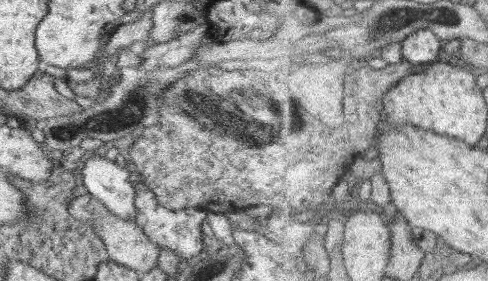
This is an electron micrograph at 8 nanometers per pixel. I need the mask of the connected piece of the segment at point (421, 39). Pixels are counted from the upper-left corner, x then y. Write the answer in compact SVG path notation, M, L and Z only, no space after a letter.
M426 28L414 32L403 44L407 61L433 64L439 60L445 41L432 28Z

